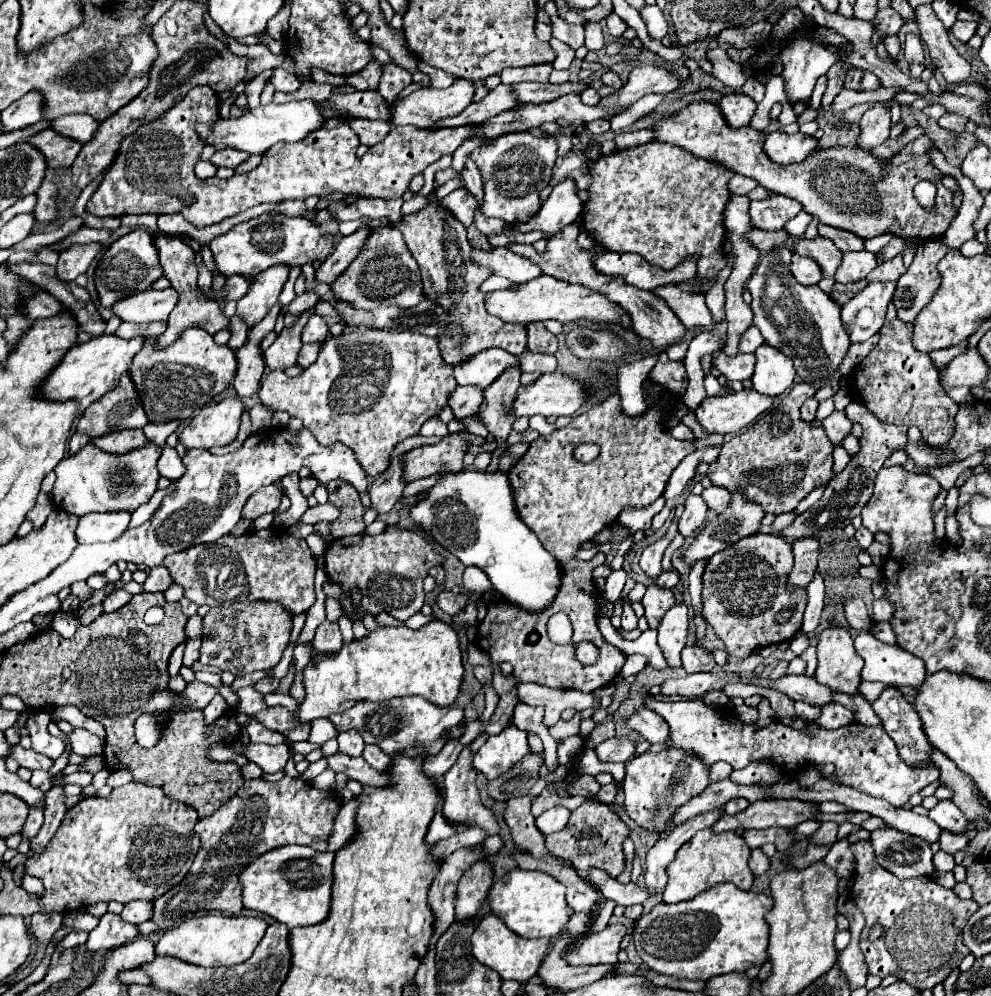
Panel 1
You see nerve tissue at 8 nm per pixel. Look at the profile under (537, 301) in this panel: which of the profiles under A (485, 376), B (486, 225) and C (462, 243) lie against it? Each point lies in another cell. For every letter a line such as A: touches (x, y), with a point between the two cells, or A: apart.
A: apart
B: apart
C: touches (498, 317)

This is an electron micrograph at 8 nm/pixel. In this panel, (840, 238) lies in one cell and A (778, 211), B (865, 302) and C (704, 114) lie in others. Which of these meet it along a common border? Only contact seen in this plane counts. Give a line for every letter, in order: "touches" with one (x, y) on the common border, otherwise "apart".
A: apart
B: apart
C: touches (843, 229)

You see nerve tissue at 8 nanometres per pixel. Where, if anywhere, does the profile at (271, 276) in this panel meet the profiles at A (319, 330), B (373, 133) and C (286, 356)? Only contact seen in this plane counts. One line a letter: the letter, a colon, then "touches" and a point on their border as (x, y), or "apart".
A: apart
B: apart
C: apart

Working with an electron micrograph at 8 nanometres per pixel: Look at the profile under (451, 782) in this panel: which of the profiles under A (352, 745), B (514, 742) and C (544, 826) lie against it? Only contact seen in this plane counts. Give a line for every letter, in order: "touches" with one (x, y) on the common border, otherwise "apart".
A: apart
B: touches (472, 763)
C: apart

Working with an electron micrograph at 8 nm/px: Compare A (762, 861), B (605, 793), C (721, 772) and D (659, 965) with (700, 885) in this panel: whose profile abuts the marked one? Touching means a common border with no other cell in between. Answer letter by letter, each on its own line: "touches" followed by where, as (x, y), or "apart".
A: touches (748, 864)
B: apart
C: apart
D: touches (708, 889)

